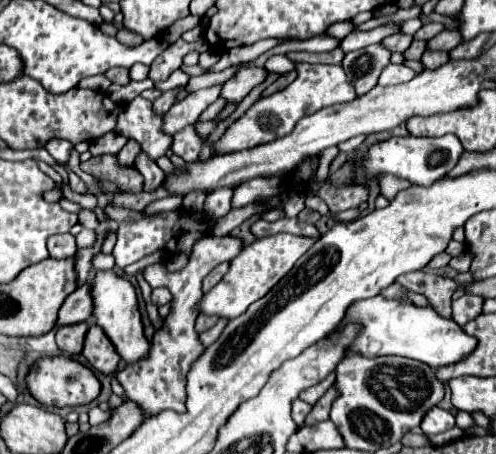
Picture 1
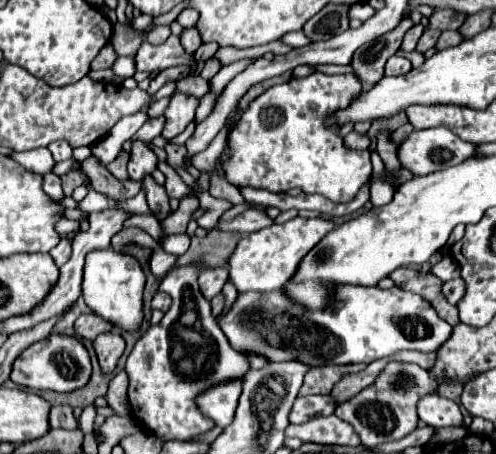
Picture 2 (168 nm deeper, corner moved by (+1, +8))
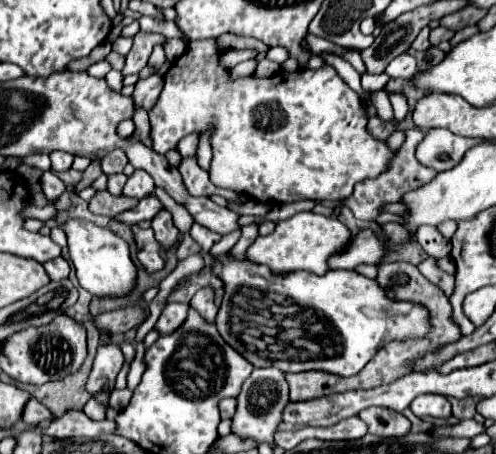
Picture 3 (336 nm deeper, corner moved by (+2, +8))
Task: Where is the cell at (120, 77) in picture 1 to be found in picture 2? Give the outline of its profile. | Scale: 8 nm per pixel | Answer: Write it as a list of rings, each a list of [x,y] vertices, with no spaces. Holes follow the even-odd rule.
[[[107,44],[107,46],[103,48],[103,52],[99,52],[99,56],[97,56],[97,58],[91,62],[91,70],[111,68],[111,66],[113,66],[113,62],[115,62],[115,58],[117,58],[115,48],[113,48],[111,44]]]

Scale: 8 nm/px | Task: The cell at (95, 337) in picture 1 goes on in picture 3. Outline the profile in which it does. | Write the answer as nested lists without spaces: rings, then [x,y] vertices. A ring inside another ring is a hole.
[[[118,344],[100,346],[86,388],[92,394],[112,392],[114,390],[114,384],[116,384],[116,376],[120,372],[122,364],[124,364],[124,356],[122,356]]]

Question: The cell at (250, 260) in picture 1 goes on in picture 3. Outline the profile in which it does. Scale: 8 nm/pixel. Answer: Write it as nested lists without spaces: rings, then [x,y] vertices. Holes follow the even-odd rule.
[[[300,212],[288,220],[278,222],[272,234],[258,236],[256,242],[248,248],[246,258],[258,264],[264,264],[278,274],[306,270],[322,276],[330,270],[328,260],[336,254],[342,254],[350,244],[350,238],[352,238],[350,230],[342,222],[338,222],[338,218],[322,216],[314,212]]]

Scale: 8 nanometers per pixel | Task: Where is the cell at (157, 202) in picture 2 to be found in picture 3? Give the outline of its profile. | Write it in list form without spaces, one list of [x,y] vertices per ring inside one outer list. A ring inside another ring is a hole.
[[[162,210],[158,214],[158,218],[152,220],[152,230],[154,230],[156,240],[158,240],[158,244],[162,246],[164,252],[168,252],[170,248],[174,248],[174,244],[180,240],[180,232],[174,226],[172,216],[170,216],[168,210]]]

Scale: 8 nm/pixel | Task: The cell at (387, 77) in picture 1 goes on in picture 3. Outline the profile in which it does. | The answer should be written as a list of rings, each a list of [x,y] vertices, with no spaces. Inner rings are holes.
[[[410,54],[396,56],[386,68],[386,74],[390,78],[410,78],[414,76],[414,72],[416,72],[416,58]]]

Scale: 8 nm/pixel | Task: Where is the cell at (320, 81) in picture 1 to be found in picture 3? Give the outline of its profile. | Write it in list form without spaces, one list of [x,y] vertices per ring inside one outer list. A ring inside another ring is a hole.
[[[212,38],[208,40],[194,40],[186,46],[184,54],[170,66],[170,70],[166,72],[164,76],[164,88],[156,100],[156,104],[148,110],[148,116],[150,116],[150,126],[152,126],[152,148],[158,152],[158,154],[166,154],[168,150],[176,150],[178,142],[188,136],[188,134],[204,134],[204,132],[210,132],[210,144],[212,144],[212,152],[214,152],[214,158],[212,158],[212,182],[220,188],[230,188],[234,192],[240,192],[240,194],[246,194],[258,202],[278,202],[278,204],[284,204],[284,202],[296,202],[296,200],[342,200],[342,198],[348,198],[354,190],[354,184],[356,182],[362,182],[366,178],[376,178],[380,176],[382,172],[386,172],[386,168],[390,166],[390,160],[394,158],[396,150],[388,148],[388,144],[384,140],[376,140],[374,136],[370,136],[370,132],[366,130],[366,122],[368,122],[368,114],[362,106],[362,100],[360,96],[344,82],[340,80],[340,76],[336,74],[336,70],[332,66],[322,66],[318,70],[296,70],[294,74],[292,72],[286,72],[286,70],[280,70],[278,74],[274,76],[268,76],[268,78],[256,78],[256,76],[244,76],[244,78],[236,78],[232,80],[230,74],[228,74],[228,68],[220,66],[220,58],[222,58],[222,50],[218,46],[218,42]]]

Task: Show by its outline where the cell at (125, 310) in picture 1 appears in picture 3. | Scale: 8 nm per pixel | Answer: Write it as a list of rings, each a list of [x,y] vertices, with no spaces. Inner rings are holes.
[[[78,218],[68,220],[62,228],[68,238],[68,250],[70,250],[74,268],[76,268],[78,282],[84,290],[88,290],[90,294],[98,294],[98,296],[106,296],[106,294],[124,296],[126,292],[134,288],[136,266],[130,260],[128,244],[118,234],[110,232],[108,228],[96,226],[94,222],[78,220]]]

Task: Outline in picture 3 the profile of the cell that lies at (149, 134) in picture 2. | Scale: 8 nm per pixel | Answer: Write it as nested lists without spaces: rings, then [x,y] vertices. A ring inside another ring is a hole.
[[[118,150],[110,152],[110,156],[104,156],[104,158],[100,160],[100,168],[102,168],[102,172],[104,172],[106,176],[110,176],[110,174],[120,174],[126,164],[128,164],[126,154],[124,154],[124,152],[118,152]]]

